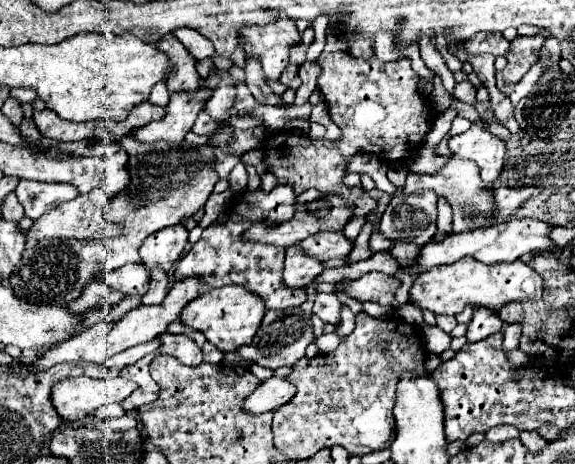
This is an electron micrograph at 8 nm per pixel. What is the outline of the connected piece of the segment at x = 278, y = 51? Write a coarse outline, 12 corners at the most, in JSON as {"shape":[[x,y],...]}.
{"shape":[[287,19],[245,27],[247,57],[259,59],[269,81],[287,67],[289,47],[301,43]]}

